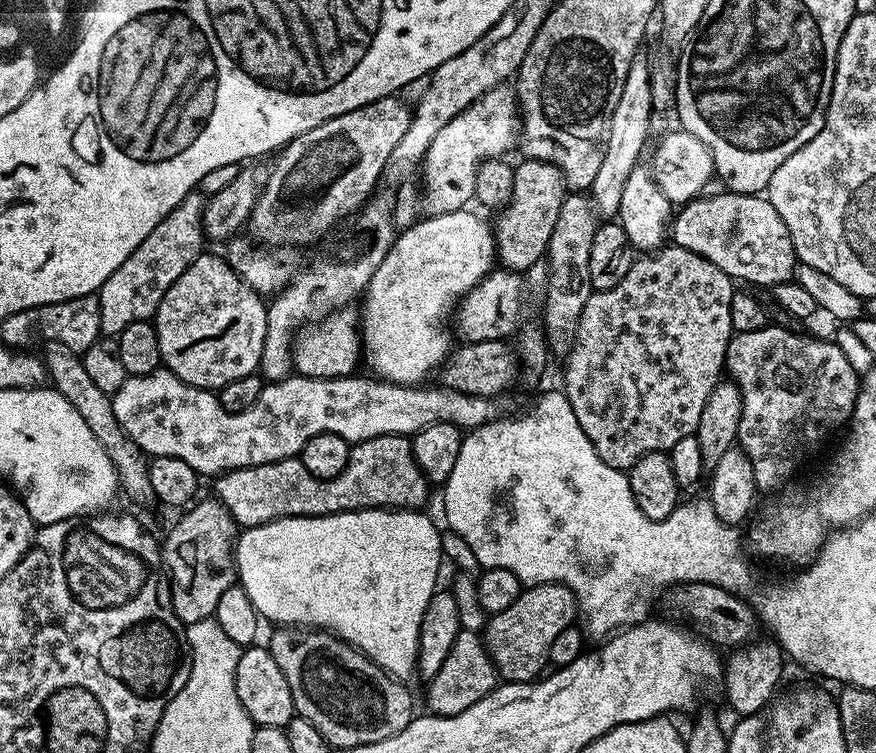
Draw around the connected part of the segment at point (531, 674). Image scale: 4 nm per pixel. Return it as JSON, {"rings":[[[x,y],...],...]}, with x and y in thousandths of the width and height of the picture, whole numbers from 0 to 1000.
{"rings":[[[608,776],[599,780],[591,799],[573,810],[573,815],[561,818],[553,830],[553,858],[570,902],[587,908],[613,902],[627,886],[626,870],[632,847],[637,847],[642,837],[654,833],[659,827],[658,818],[660,823],[658,792],[645,776]]]}

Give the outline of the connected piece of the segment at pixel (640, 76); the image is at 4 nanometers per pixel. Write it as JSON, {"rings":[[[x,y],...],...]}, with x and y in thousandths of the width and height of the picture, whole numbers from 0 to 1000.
{"rings":[[[727,72],[719,82],[719,93],[715,98],[715,114],[710,114],[710,130],[705,130],[705,141],[701,141],[701,157],[696,157],[696,173],[689,190],[687,220],[683,220],[683,232],[674,251],[674,264],[685,290],[699,290],[710,274],[710,252],[719,238],[719,226],[731,216],[731,206],[735,202],[735,190],[740,186],[740,173],[744,167],[744,121],[742,104],[745,86],[740,85],[735,72]]]}

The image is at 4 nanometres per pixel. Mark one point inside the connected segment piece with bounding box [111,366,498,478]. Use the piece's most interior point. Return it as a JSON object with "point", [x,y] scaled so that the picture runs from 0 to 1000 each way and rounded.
{"point":[187,552]}

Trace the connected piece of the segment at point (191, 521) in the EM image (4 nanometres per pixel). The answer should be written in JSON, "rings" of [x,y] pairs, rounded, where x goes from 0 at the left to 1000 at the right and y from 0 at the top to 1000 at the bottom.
{"rings":[[[245,661],[225,663],[210,683],[211,685],[193,704],[192,713],[185,717],[185,754],[191,769],[192,765],[196,769],[196,797],[194,795],[196,813],[204,821],[207,829],[213,831],[221,826],[243,822],[249,805],[249,794],[253,794],[253,789],[264,776],[271,774],[267,729],[272,697],[258,677],[258,672],[253,672]]]}

